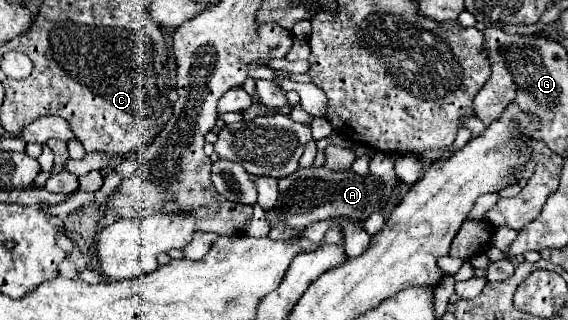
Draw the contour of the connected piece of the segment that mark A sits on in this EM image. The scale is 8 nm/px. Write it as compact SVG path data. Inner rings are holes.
M306 167L278 181L280 199L274 209L266 213L270 225L292 225L306 227L310 223L330 219L330 217L350 217L366 219L374 211L380 211L380 197L384 191L384 181L374 175L358 175L352 169L332 171L328 167Z

